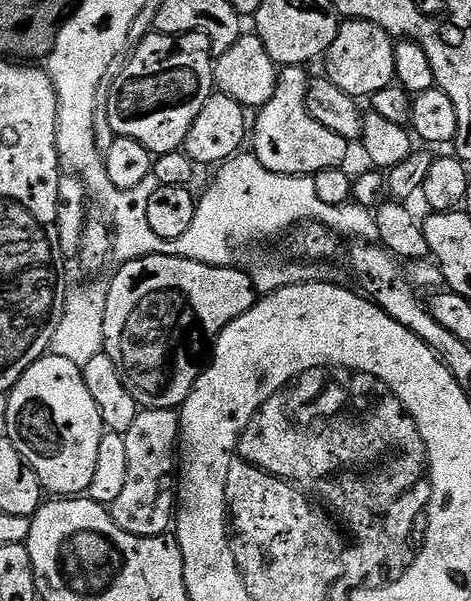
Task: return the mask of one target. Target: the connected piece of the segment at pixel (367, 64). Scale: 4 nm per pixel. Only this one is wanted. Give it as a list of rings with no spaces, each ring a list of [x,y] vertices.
[[[365,19],[344,20],[337,28],[335,41],[324,56],[325,77],[353,98],[370,98],[379,89],[389,87],[396,78],[395,47],[392,36],[373,22],[367,22]]]

